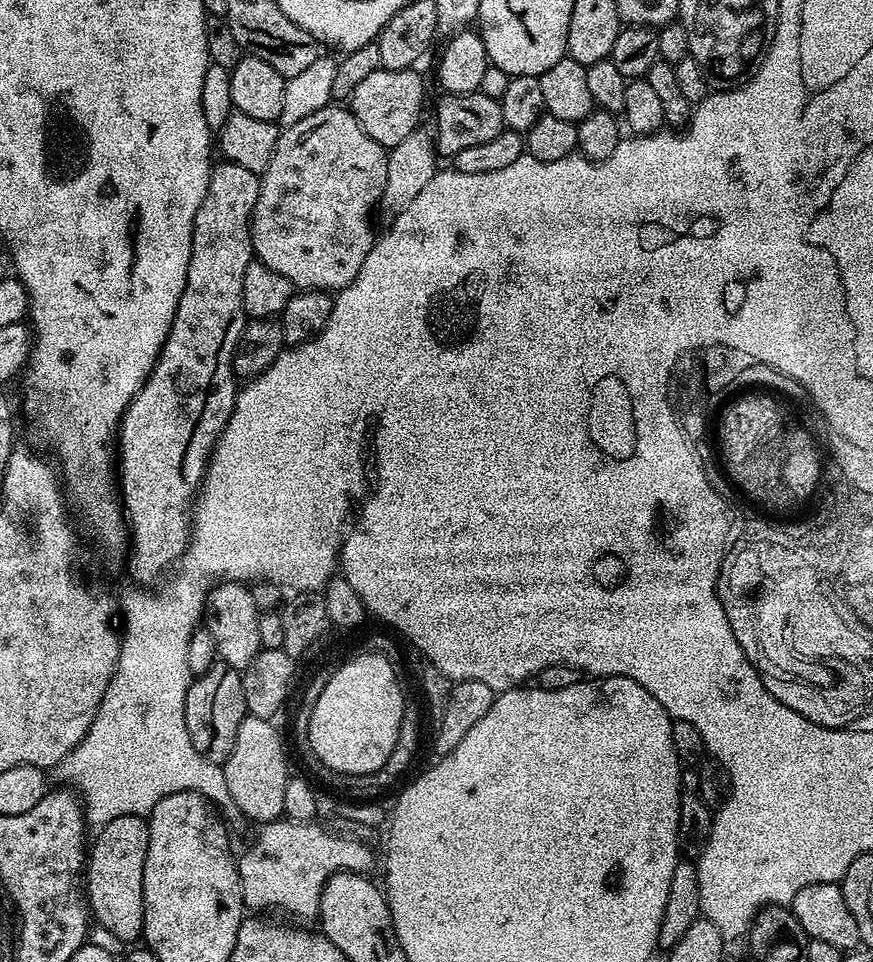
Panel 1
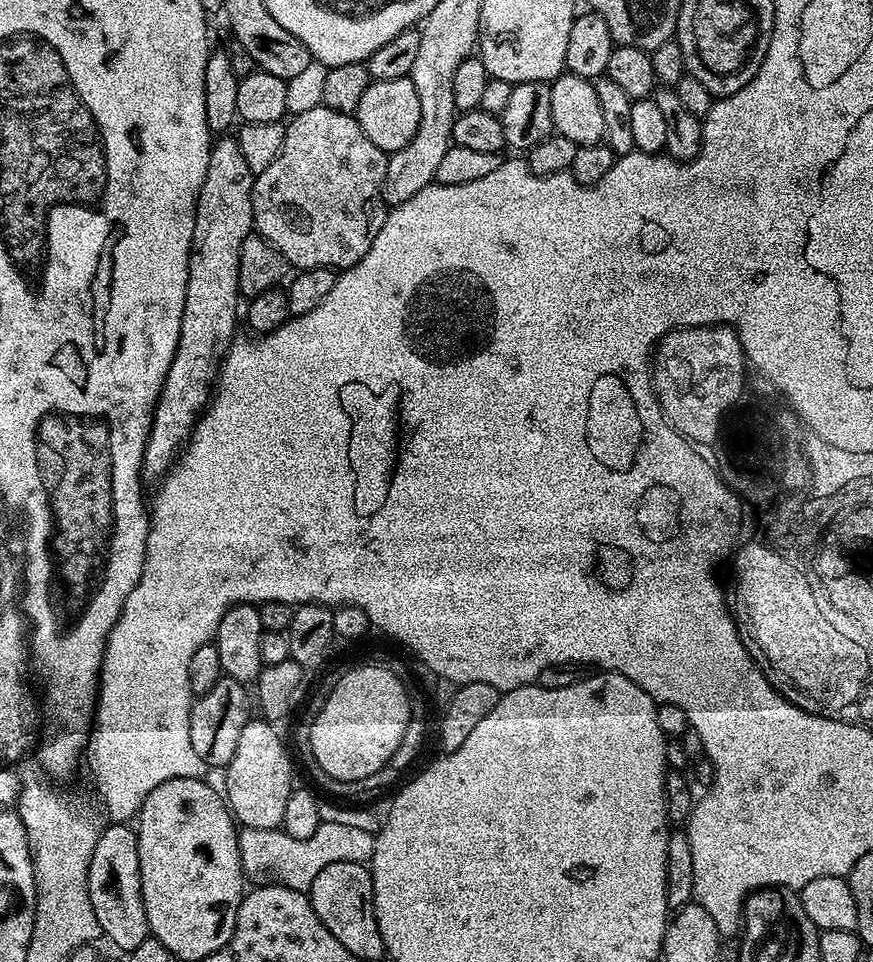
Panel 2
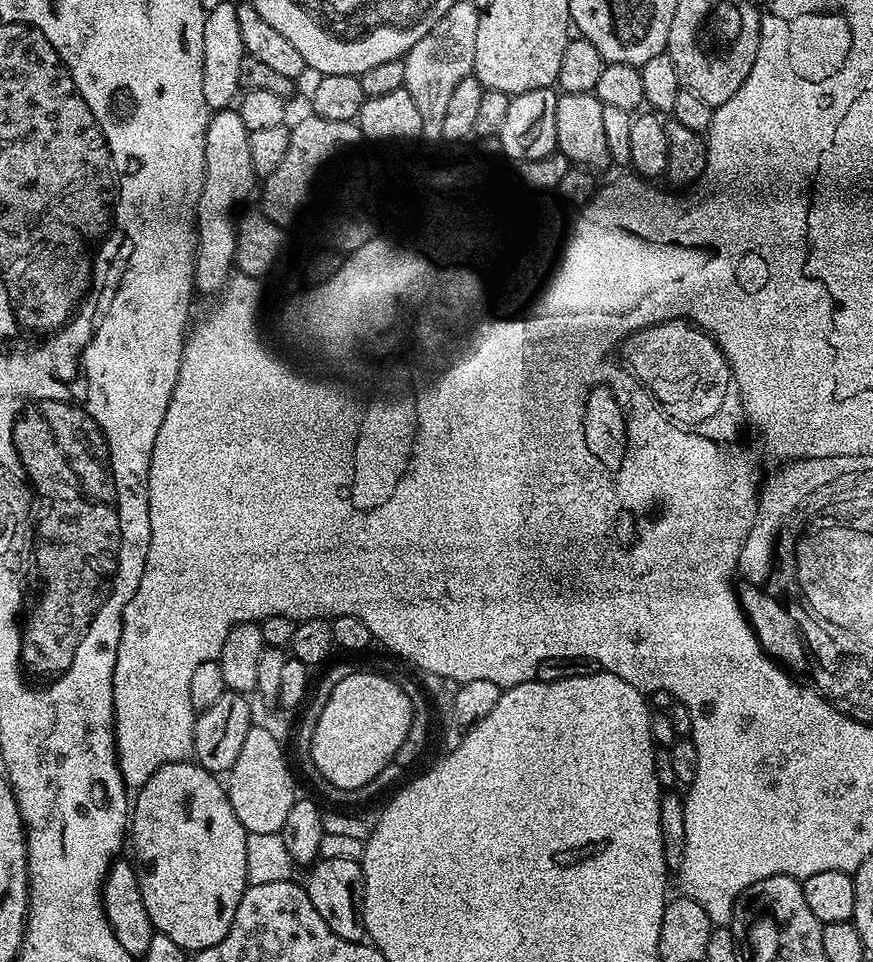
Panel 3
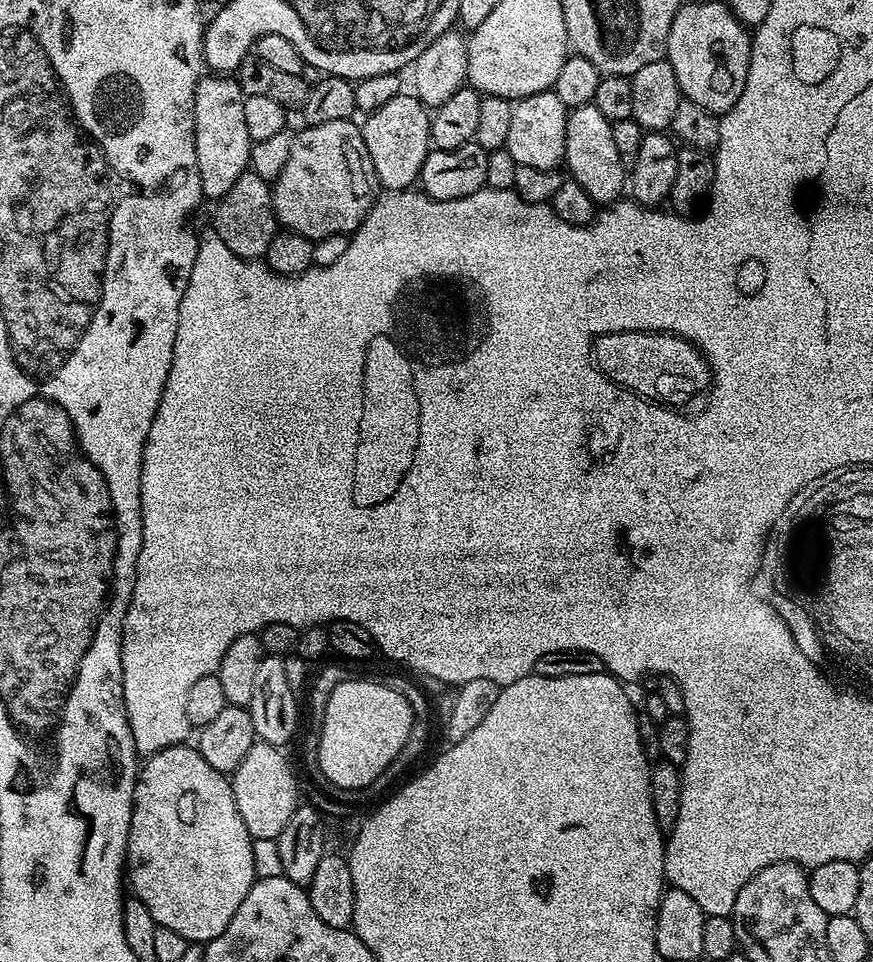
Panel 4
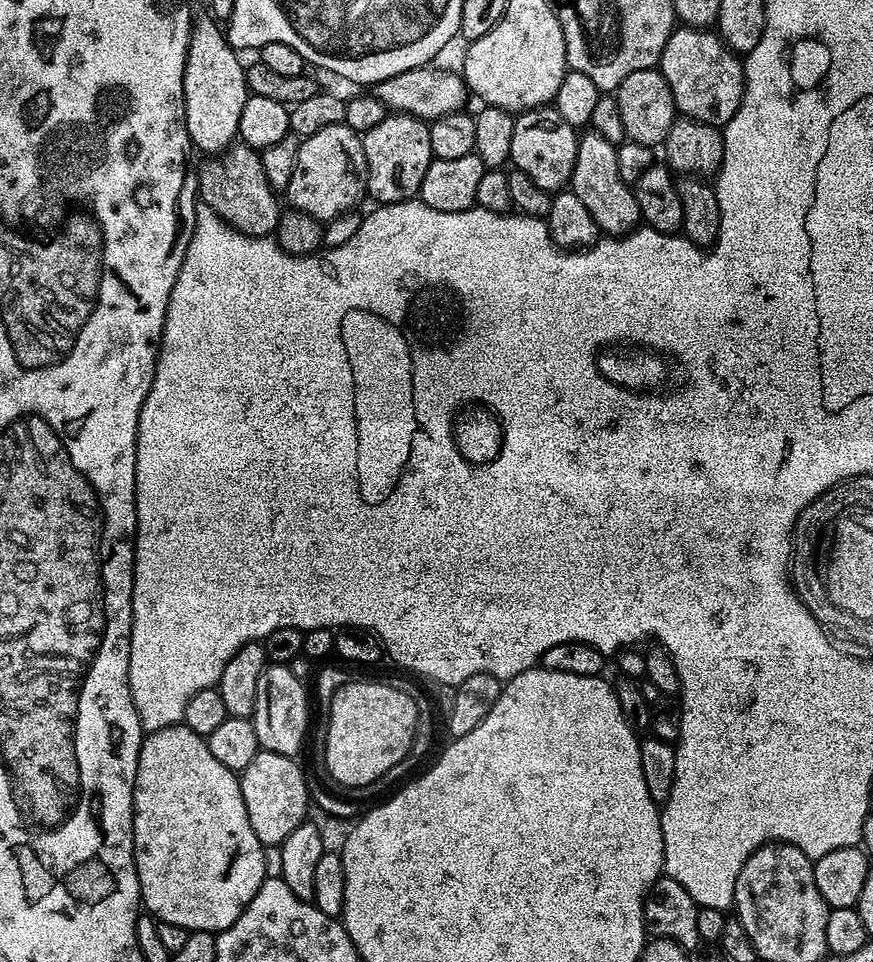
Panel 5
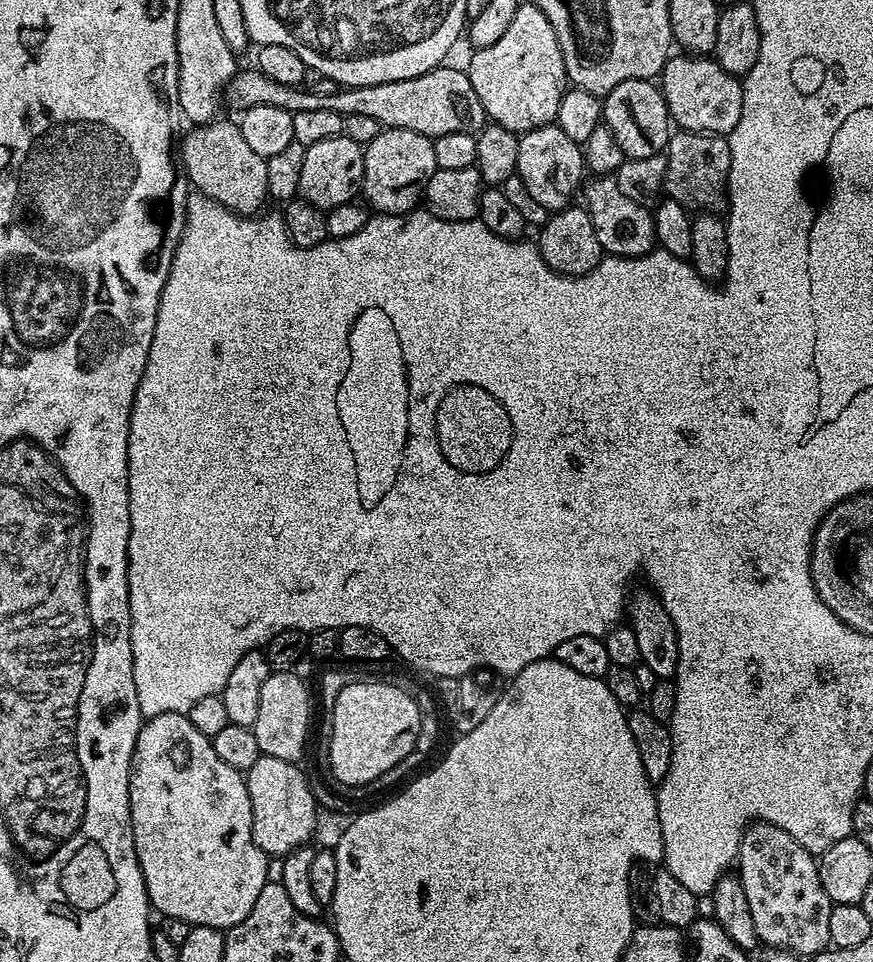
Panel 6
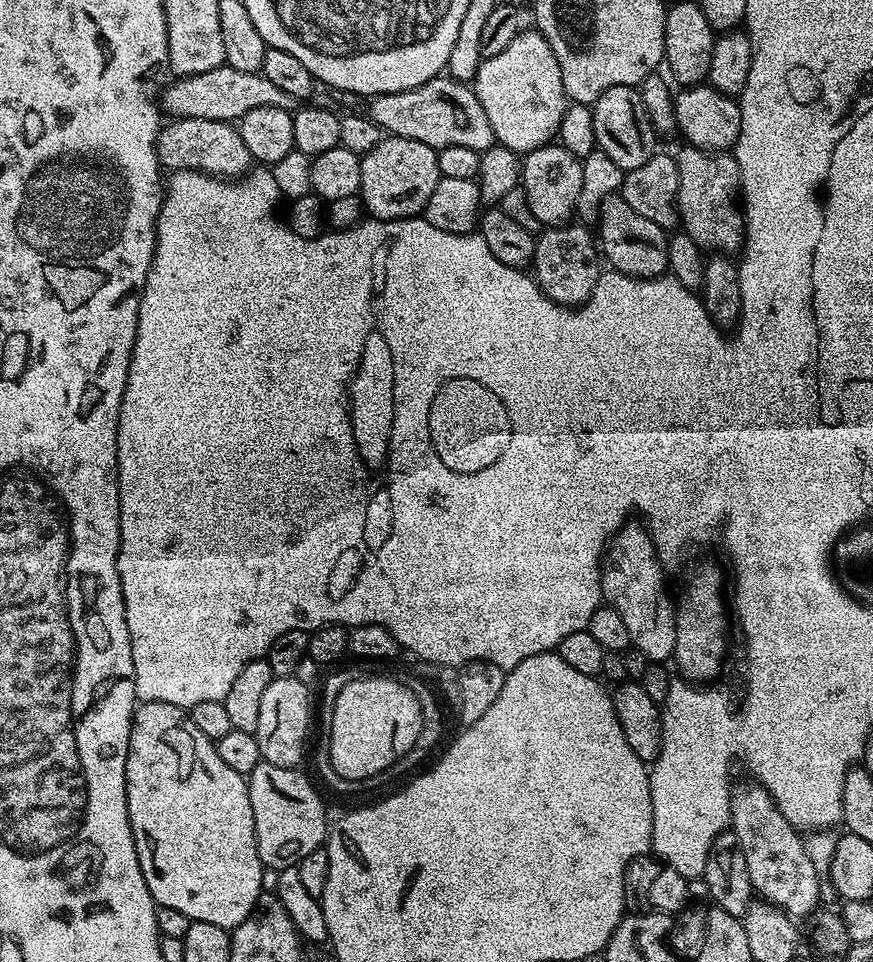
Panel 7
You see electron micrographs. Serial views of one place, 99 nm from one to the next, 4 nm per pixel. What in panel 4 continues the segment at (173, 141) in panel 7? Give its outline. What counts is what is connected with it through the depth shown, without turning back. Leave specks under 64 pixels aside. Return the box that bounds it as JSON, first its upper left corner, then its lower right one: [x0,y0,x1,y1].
[212,170,278,260]

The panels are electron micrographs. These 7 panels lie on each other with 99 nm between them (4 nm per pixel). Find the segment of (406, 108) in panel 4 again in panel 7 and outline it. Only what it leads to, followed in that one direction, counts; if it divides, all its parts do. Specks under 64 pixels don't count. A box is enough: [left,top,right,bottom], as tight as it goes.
[358,138,440,222]

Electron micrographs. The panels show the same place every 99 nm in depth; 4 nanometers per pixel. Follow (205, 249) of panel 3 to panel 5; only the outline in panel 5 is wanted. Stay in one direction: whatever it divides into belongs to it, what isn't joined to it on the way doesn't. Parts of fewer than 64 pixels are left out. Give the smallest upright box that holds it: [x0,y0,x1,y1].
[184,19,250,154]

